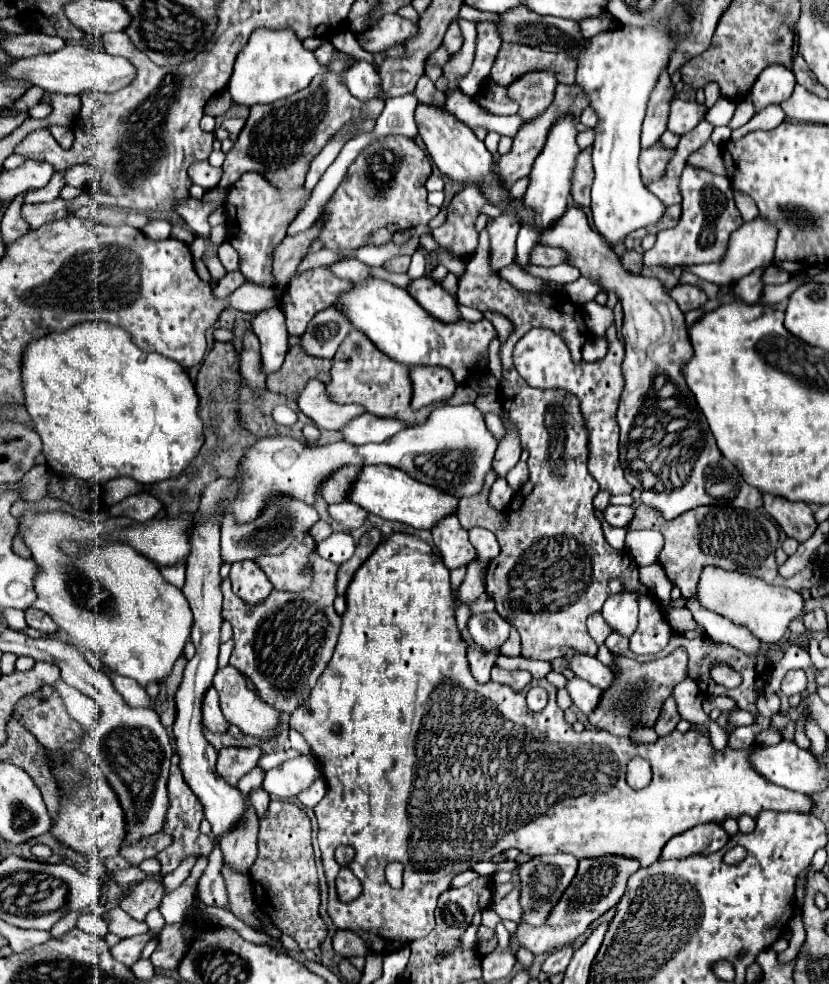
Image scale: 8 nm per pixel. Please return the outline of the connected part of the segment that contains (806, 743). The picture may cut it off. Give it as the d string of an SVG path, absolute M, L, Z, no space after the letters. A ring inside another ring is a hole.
M806 711L804 715L796 722L796 744L800 746L802 749L808 750L810 748L810 740L808 740L808 736L804 734L804 727L805 727L805 720L806 720Z

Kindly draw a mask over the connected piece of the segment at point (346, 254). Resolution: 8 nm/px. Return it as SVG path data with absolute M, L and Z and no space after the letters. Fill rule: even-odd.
M374 138L348 166L342 184L322 208L324 224L318 240L328 250L342 250L338 260L348 260L352 258L352 250L366 246L372 232L378 228L400 232L418 224L428 224L440 212L438 206L432 206L426 200L428 192L424 184L430 174L430 160L412 138Z

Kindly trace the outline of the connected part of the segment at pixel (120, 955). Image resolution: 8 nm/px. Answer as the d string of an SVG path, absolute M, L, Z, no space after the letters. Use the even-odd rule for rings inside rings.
M146 932L146 934L140 934L140 936L132 936L132 938L122 938L122 940L112 948L112 956L114 956L118 962L122 962L122 964L132 966L132 964L140 958L146 942L150 942L152 938L156 938L156 934L152 934L152 932Z

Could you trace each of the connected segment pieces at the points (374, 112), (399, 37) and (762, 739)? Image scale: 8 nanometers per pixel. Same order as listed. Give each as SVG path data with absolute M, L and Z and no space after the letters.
M342 54L332 58L330 64L326 64L330 72L324 76L314 76L308 88L284 100L278 100L276 104L250 108L246 126L234 142L234 148L226 154L226 160L222 164L224 176L218 186L228 188L228 180L238 180L244 172L260 172L282 190L300 188L304 184L310 160L324 148L328 138L340 130L340 124L344 124L344 120L352 120L352 116L360 116L360 112L370 118L380 116L384 104L364 104L354 98L342 84L340 72L346 72L350 68L350 64L342 58Z
M388 14L376 22L376 28L364 32L360 46L368 52L384 52L392 48L392 44L406 44L414 34L418 34L418 26L414 22L404 20L398 14Z
M768 730L768 732L762 732L758 738L756 738L756 742L758 744L762 744L762 746L772 746L772 744L778 744L782 740L782 736L780 736L780 732L776 732L776 730Z

